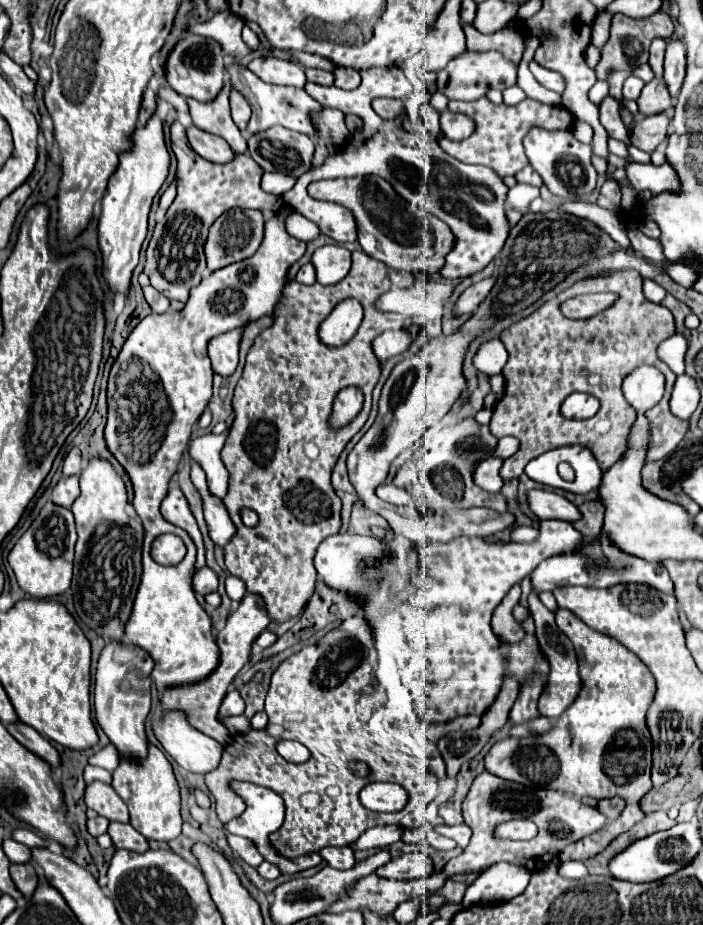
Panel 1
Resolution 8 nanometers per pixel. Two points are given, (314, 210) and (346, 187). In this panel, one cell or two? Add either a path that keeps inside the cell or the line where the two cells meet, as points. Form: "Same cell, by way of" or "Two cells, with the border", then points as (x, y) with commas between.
Two cells, with the border (358, 241), (356, 220), (351, 210), (340, 204), (314, 199), (308, 193), (308, 187), (316, 181), (326, 179), (377, 175), (388, 180), (400, 196)

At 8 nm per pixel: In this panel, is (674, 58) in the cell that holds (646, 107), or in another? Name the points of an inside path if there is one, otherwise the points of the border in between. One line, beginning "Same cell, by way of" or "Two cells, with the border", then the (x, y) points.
Two cells, with the border (662, 79), (665, 79), (666, 87), (668, 88), (670, 97), (672, 98), (672, 101), (674, 103)

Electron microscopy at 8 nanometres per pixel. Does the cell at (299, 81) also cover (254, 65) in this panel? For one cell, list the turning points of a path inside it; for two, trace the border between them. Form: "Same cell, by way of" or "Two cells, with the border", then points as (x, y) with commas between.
Same cell, by way of (255, 66)

